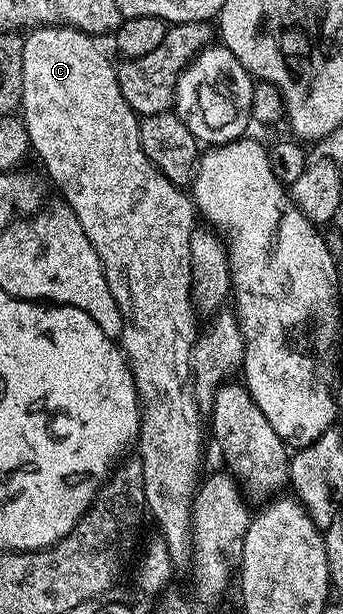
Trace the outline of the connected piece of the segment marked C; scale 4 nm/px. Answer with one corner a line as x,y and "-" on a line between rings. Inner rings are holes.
41,25
27,32
22,49
22,97
19,110
24,111
22,122
28,141
34,155
44,162
44,171
52,178
52,183
64,194
63,202
78,217
78,225
82,225
82,233
94,245
94,253
98,253
100,264
106,277
106,285
110,285
110,293
114,293
114,301
124,318
124,328
118,340
124,356
128,358
128,367
132,370
136,392
140,398
140,434
138,436
138,458
140,461
140,482
144,485
144,506
147,514
156,518
160,526
159,534
169,550
170,561
173,568
184,569
192,566
192,498
196,496
196,488
202,482
202,470
200,462
204,459
204,435
206,439
206,423
200,420
202,410
196,404
195,393
192,392
191,353
198,336
198,316
196,308
192,306
192,294
190,293
190,237
194,230
192,215
194,216
194,204
181,188
175,187
151,163
142,149
140,140
141,116
132,111
126,105
126,99
122,97
120,86
116,80
117,68
96,48
97,40
93,36
77,31
75,27
67,25

